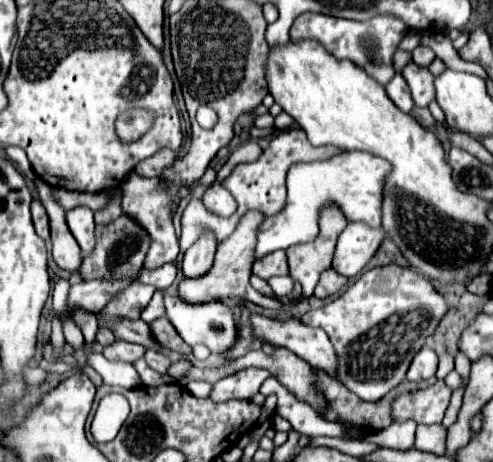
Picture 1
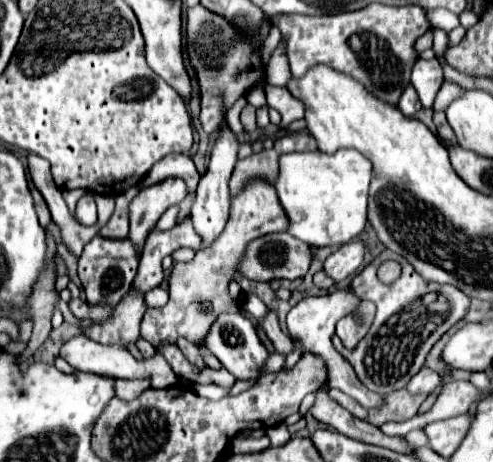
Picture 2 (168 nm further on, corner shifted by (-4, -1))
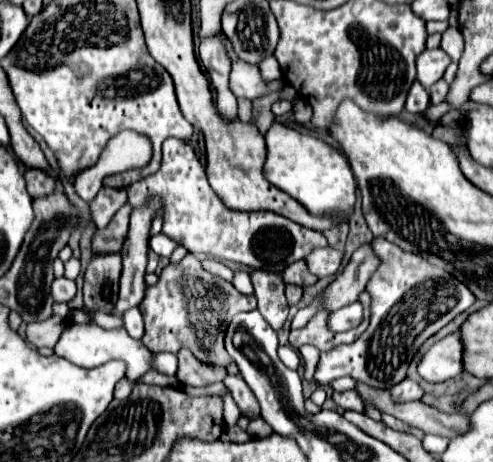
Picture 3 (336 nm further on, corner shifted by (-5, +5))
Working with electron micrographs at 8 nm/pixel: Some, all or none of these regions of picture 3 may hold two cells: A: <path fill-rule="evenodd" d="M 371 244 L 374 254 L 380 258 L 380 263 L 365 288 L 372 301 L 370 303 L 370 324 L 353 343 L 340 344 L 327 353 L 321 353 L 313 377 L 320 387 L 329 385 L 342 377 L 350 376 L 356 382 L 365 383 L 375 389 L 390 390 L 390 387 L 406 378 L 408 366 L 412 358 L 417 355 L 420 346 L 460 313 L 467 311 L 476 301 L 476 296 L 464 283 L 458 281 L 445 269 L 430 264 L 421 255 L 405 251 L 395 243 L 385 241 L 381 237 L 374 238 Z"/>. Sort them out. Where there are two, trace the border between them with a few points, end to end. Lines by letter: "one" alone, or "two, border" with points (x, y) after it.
A: one

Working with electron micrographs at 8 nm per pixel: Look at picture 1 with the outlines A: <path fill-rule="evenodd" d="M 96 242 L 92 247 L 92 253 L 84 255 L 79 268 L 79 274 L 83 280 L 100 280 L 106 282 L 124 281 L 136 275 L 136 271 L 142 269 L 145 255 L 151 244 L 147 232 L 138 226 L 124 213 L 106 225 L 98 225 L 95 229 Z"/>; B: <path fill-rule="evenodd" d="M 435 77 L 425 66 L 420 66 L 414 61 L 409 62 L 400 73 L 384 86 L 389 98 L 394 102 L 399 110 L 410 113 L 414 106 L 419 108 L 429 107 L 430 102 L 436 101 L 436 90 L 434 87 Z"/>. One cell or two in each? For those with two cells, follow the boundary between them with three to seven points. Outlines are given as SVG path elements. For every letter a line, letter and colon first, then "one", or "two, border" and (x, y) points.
A: one
B: two, border (401, 73), (408, 86), (414, 105)

